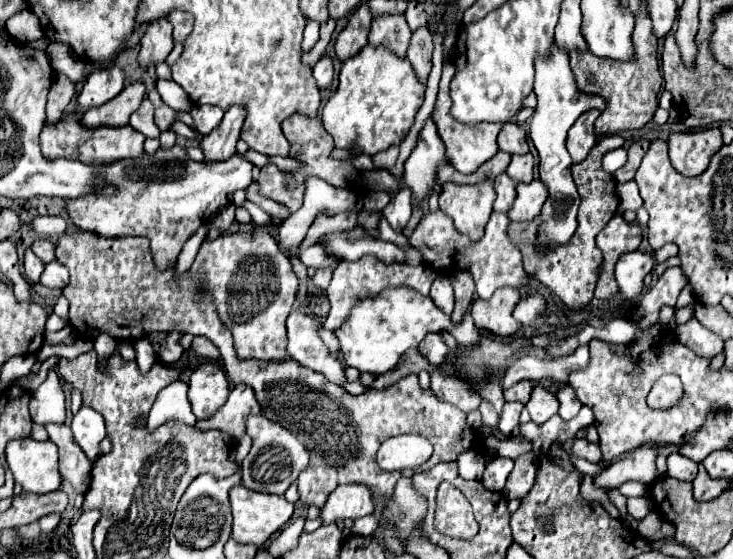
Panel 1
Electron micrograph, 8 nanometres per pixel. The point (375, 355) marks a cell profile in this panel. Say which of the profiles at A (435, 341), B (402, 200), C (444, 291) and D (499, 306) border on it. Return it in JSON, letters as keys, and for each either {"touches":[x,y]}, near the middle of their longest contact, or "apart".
{"A":{"touches":[425,335]},"B":"apart","C":{"touches":[438,305]},"D":{"touches":[473,320]}}

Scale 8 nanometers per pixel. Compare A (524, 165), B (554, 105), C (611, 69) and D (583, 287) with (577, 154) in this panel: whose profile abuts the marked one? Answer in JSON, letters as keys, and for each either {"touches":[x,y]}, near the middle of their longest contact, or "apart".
{"A":"apart","B":{"touches":[570,128]},"C":{"touches":[594,124]},"D":{"touches":[588,153]}}

